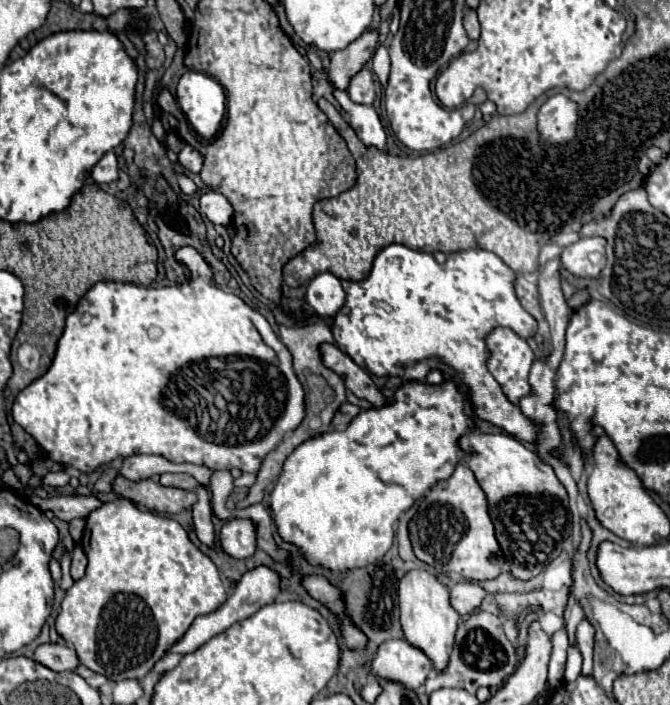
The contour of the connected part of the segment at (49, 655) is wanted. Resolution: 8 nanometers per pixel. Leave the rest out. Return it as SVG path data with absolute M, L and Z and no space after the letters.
M44 643L34 649L30 655L36 663L60 673L60 671L74 671L78 667L78 657L76 651L66 647L66 645L54 645L54 643Z

